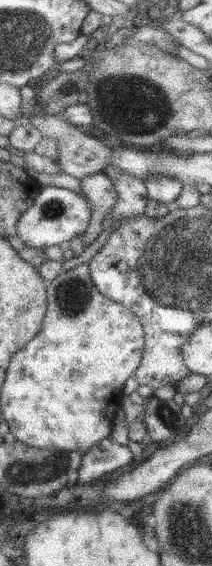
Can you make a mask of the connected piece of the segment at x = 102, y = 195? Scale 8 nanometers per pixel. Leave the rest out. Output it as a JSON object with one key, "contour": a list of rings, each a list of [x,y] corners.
{"contour":[[[104,173],[82,178],[80,188],[91,206],[91,220],[82,240],[82,244],[86,248],[103,230],[103,221],[117,202],[117,193],[113,183]]]}

